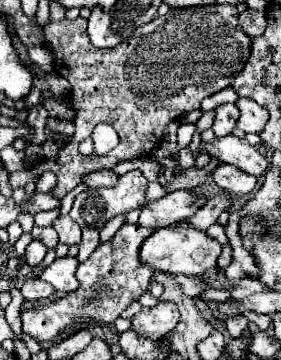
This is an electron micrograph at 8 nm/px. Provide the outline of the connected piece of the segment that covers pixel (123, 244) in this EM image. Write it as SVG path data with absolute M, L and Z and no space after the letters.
M129 223L123 225L111 241L101 243L93 251L93 255L85 263L79 265L77 277L81 279L81 291L67 293L63 299L47 305L47 307L23 311L21 313L23 331L39 343L53 343L67 329L69 331L75 329L75 325L85 315L87 315L87 319L93 319L93 321L99 321L99 323L113 323L129 303L137 301L149 289L149 279L155 271L141 263L139 249L141 249L141 243L153 231L155 229L147 229L147 227L141 227L141 225L129 225Z

